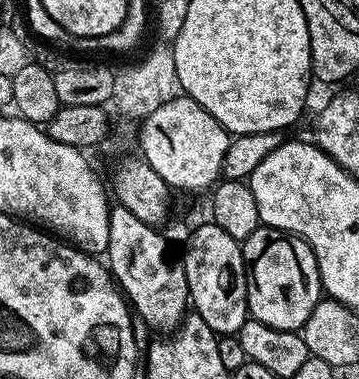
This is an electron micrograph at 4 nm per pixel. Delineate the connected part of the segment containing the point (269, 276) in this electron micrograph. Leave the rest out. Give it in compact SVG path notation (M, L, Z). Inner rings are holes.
M262 225L248 239L242 240L241 246L247 266L247 309L250 318L273 329L302 329L321 298L319 270L311 246L298 235Z

